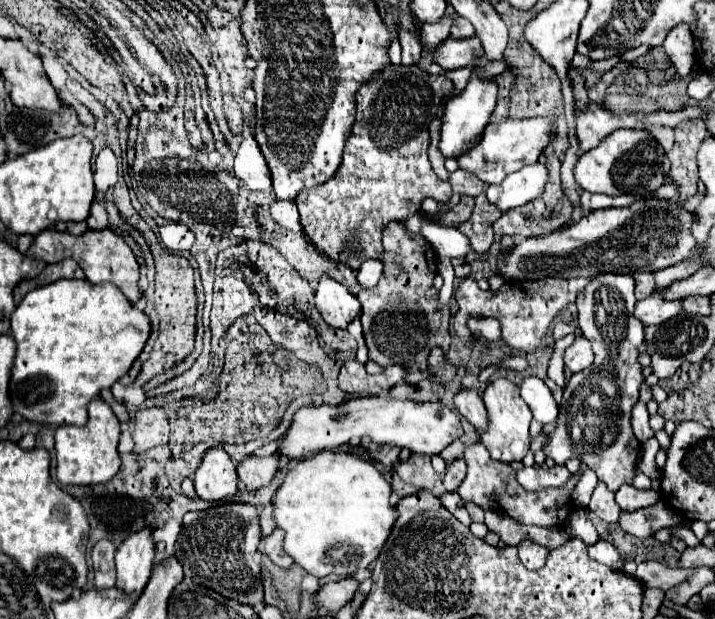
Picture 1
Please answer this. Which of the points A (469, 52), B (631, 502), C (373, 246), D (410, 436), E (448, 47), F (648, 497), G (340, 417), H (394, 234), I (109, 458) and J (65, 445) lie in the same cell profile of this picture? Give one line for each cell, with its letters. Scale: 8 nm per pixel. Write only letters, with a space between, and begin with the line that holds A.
A E
B F
C
D G
H
I J

